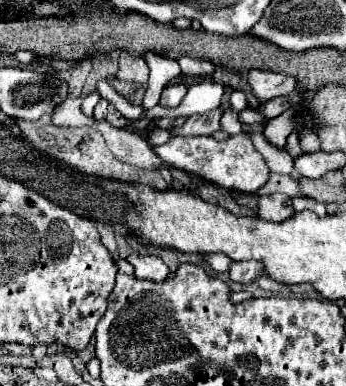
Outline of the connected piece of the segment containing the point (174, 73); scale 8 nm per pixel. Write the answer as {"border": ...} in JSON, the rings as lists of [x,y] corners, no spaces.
{"border":[[[151,52],[145,56],[145,62],[149,64],[151,74],[149,74],[143,106],[144,108],[155,108],[155,106],[159,106],[159,98],[161,98],[161,92],[165,90],[165,86],[169,86],[175,78],[181,76],[181,68],[175,60],[165,58],[165,56],[155,56]]]}

